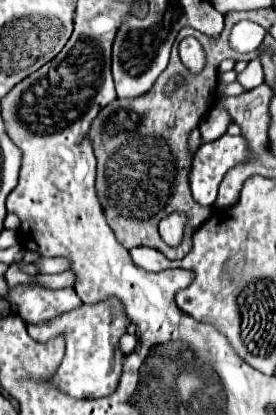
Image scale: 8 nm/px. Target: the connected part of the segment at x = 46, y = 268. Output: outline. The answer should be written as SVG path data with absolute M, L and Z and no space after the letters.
M41 256L35 264L39 266L41 274L59 274L59 272L69 270L69 260L65 258L43 258Z

